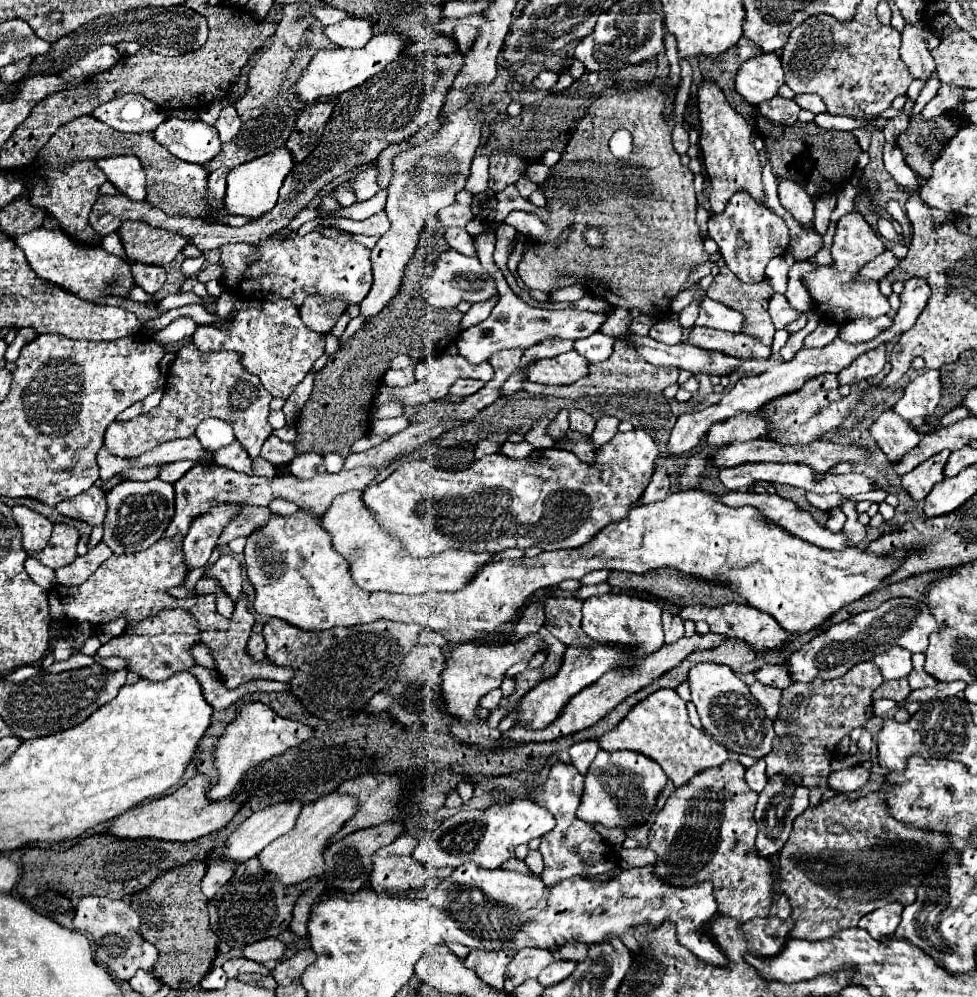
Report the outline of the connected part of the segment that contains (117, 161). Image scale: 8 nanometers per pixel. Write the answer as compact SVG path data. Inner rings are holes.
M118 155L96 161L98 167L104 171L108 181L126 197L134 201L146 199L146 187L144 187L144 169L140 165L140 159L134 155Z

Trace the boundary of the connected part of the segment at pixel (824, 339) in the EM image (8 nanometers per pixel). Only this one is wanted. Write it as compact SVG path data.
M820 321L820 325L816 327L816 331L812 331L806 339L804 339L804 343L802 343L802 347L826 347L834 337L838 335L838 327L834 325L834 323L828 323L826 325L826 321Z

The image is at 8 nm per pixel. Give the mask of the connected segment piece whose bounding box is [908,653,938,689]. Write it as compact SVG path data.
M916 653L912 655L912 673L908 675L908 683L912 689L924 689L924 687L934 687L938 681L934 677L930 677L924 671L924 653Z

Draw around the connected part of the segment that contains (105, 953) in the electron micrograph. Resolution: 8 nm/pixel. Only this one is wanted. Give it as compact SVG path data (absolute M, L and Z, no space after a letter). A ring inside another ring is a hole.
M82 897L82 901L76 905L72 925L74 925L76 931L92 935L92 939L94 939L94 943L98 947L96 949L98 963L102 967L106 967L116 981L130 981L138 969L152 971L152 967L156 963L156 957L158 957L158 951L156 951L156 947L152 943L146 943L146 939L142 937L142 933L140 933L140 917L130 907L128 901L124 901L124 899L106 899L106 897Z

